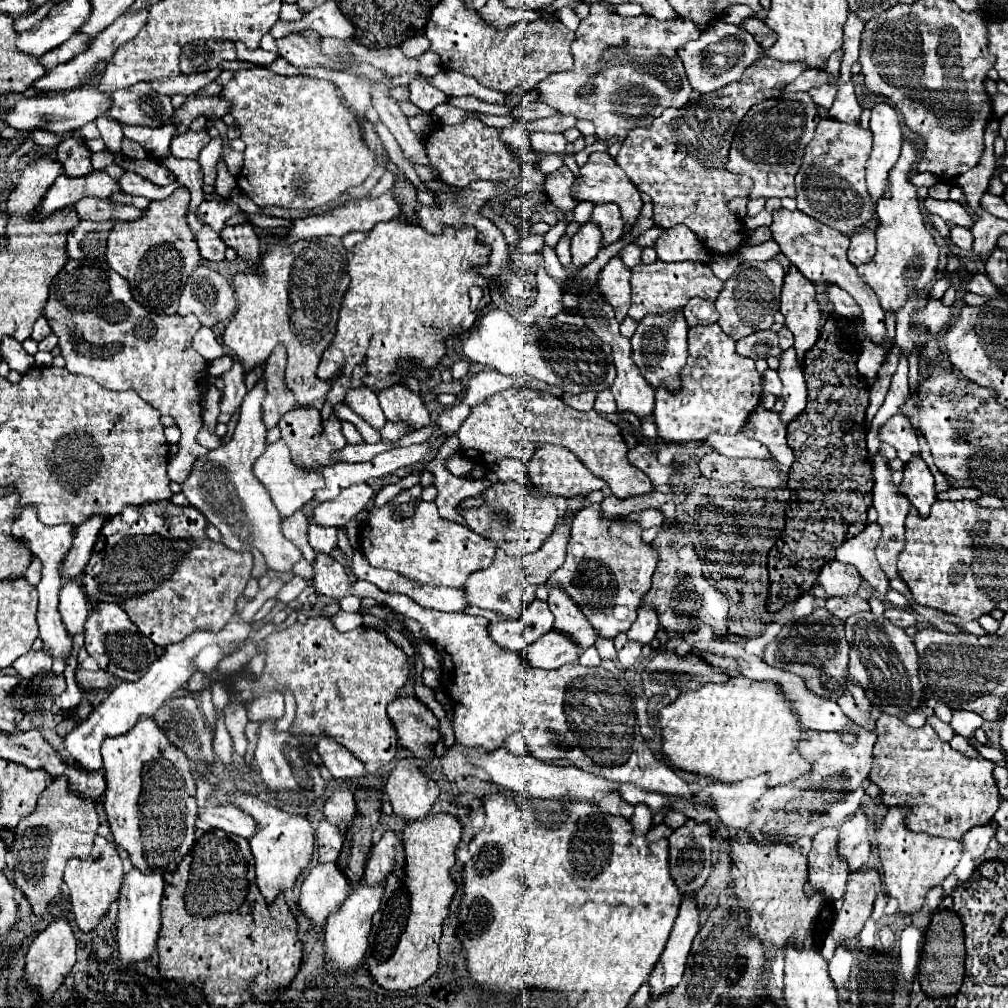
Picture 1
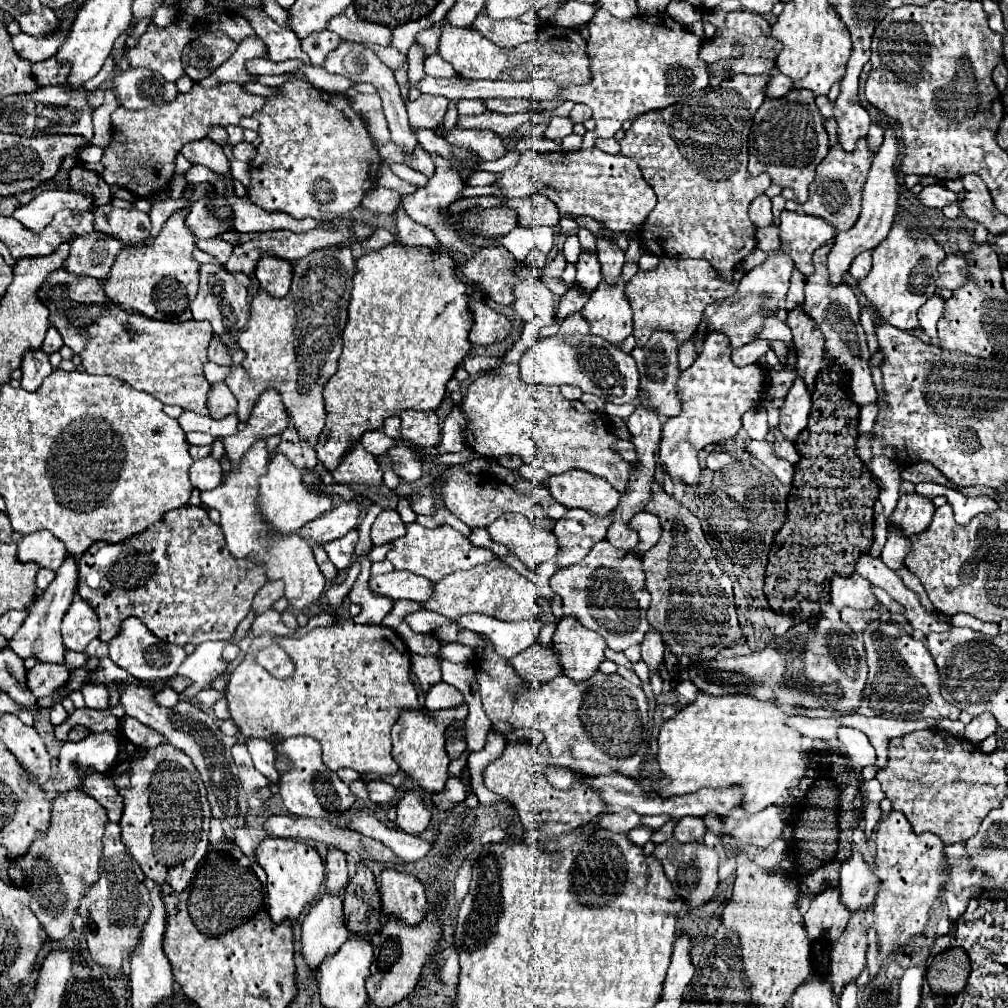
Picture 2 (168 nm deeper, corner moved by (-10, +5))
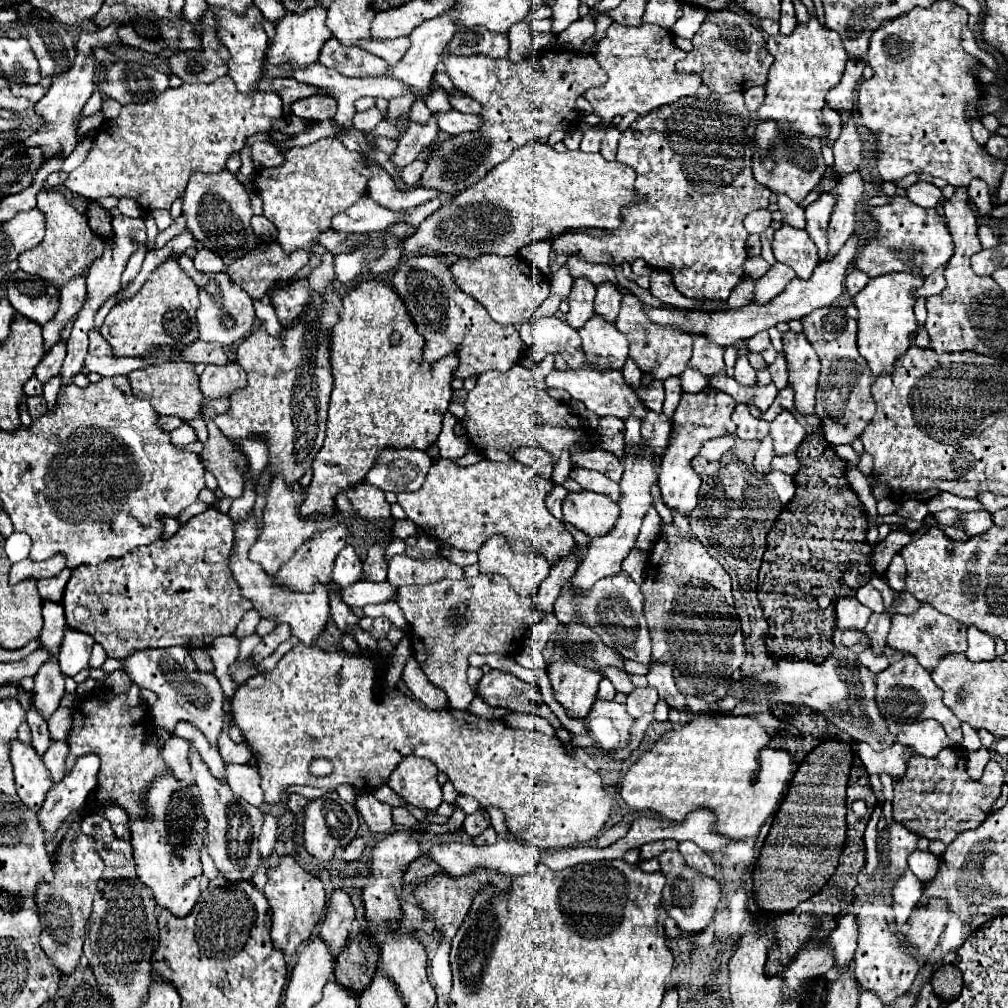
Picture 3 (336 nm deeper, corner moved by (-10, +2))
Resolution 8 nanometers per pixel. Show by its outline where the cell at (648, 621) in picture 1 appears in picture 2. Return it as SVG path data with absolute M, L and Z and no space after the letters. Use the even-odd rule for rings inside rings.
M656 630L646 632L646 638L642 642L642 660L652 672L660 672L660 664L664 660L664 642Z

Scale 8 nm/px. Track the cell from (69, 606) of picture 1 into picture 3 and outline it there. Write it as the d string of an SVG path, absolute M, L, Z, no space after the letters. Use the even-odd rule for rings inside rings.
M72 627L66 629L62 649L60 649L60 669L64 675L74 677L78 671L88 667L90 651L92 651L94 639L88 633L80 633Z

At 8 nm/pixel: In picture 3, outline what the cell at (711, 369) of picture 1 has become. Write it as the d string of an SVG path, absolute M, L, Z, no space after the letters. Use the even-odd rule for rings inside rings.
M706 385L702 391L698 393L686 393L682 391L680 403L674 411L674 425L672 425L672 433L670 433L670 441L662 453L660 459L660 491L662 491L662 499L670 509L678 509L680 513L688 515L694 507L696 507L696 495L700 489L700 475L692 469L690 461L698 455L700 447L714 439L714 437L724 437L724 435L732 435L736 431L736 423L732 421L732 411L736 407L736 401Z

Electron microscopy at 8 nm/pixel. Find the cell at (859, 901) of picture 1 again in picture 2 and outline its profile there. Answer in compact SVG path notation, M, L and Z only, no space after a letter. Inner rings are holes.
M870 910L864 914L850 914L848 930L840 936L840 940L832 946L830 954L830 980L836 998L844 990L846 984L856 982L860 972L866 966L866 938L868 930L872 928L872 920L868 916Z

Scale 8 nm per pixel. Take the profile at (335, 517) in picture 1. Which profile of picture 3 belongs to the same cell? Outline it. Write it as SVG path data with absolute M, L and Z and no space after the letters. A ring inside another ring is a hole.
M338 521L334 523L332 529L324 529L316 537L310 537L308 541L304 541L304 545L300 545L300 549L296 549L290 561L282 565L280 573L276 573L276 583L290 587L294 591L312 591L312 585L316 581L328 585L332 581L330 577L332 563L336 559L336 553L340 553L340 549L346 545L346 537L348 537L348 521Z

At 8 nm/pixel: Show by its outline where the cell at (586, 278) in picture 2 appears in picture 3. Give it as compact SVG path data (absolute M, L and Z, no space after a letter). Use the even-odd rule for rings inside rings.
M578 277L568 295L570 311L566 315L566 323L572 325L574 329L580 329L594 313L594 309L592 309L594 297L596 297L596 285L592 281L588 281L586 277Z

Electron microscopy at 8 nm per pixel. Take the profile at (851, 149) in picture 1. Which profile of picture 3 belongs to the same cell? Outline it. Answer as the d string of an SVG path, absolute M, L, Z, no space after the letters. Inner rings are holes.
M852 171L844 177L836 177L832 195L836 197L836 205L832 209L828 225L828 245L830 245L828 259L840 251L840 247L854 231L856 211L864 199L864 179L860 177L858 171Z

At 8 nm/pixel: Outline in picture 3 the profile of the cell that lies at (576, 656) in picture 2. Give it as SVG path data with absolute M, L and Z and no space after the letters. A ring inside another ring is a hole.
M558 645L556 651L558 661L548 665L554 697L560 705L564 705L570 717L586 717L596 699L602 673L592 667L582 667L562 645Z

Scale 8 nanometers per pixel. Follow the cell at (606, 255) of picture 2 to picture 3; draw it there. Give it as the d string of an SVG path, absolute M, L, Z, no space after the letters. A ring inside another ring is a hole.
M604 281L598 285L598 295L594 299L594 311L600 313L606 321L616 321L618 307L620 307L620 291L614 283Z

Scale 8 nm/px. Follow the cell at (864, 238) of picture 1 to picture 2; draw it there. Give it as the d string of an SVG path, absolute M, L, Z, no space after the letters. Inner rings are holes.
M870 250L868 252L862 252L858 258L854 258L854 262L852 262L852 266L850 266L850 274L854 276L854 280L856 282L860 282L862 278L866 278L868 276L868 272L870 272L870 268L872 268L872 258L870 258Z

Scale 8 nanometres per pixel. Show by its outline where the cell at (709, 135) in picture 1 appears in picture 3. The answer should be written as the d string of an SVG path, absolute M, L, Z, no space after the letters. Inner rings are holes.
M710 93L708 97L686 97L686 99L680 99L672 105L664 105L664 109L656 109L644 117L638 117L634 123L630 123L630 127L620 135L620 143L618 143L618 161L632 167L636 171L636 193L638 195L646 195L646 201L640 201L636 205L630 205L628 209L624 209L624 225L620 229L614 231L614 235L610 239L596 239L596 237L590 237L586 233L564 233L556 239L552 239L552 249L556 253L578 253L582 255L586 261L592 261L592 263L608 263L610 259L614 259L616 263L622 263L622 261L634 261L634 259L644 259L650 267L654 269L662 269L662 271L668 271L672 277L674 277L674 285L676 289L690 297L690 299L728 299L730 291L736 287L736 283L740 283L740 279L744 277L744 271L742 271L742 263L744 259L748 257L748 251L746 251L746 239L748 239L748 231L744 229L742 221L744 217L754 211L754 209L762 209L762 207L768 207L768 197L772 195L772 191L760 183L754 181L752 177L752 119L750 119L750 111L746 109L746 103L744 103L744 93L726 93L726 95L714 95Z

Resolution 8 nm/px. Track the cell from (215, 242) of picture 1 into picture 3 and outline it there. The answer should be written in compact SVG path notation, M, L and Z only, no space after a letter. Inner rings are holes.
M200 249L194 257L194 265L198 271L204 273L220 273L224 269L224 259L218 253L212 253L210 249Z

